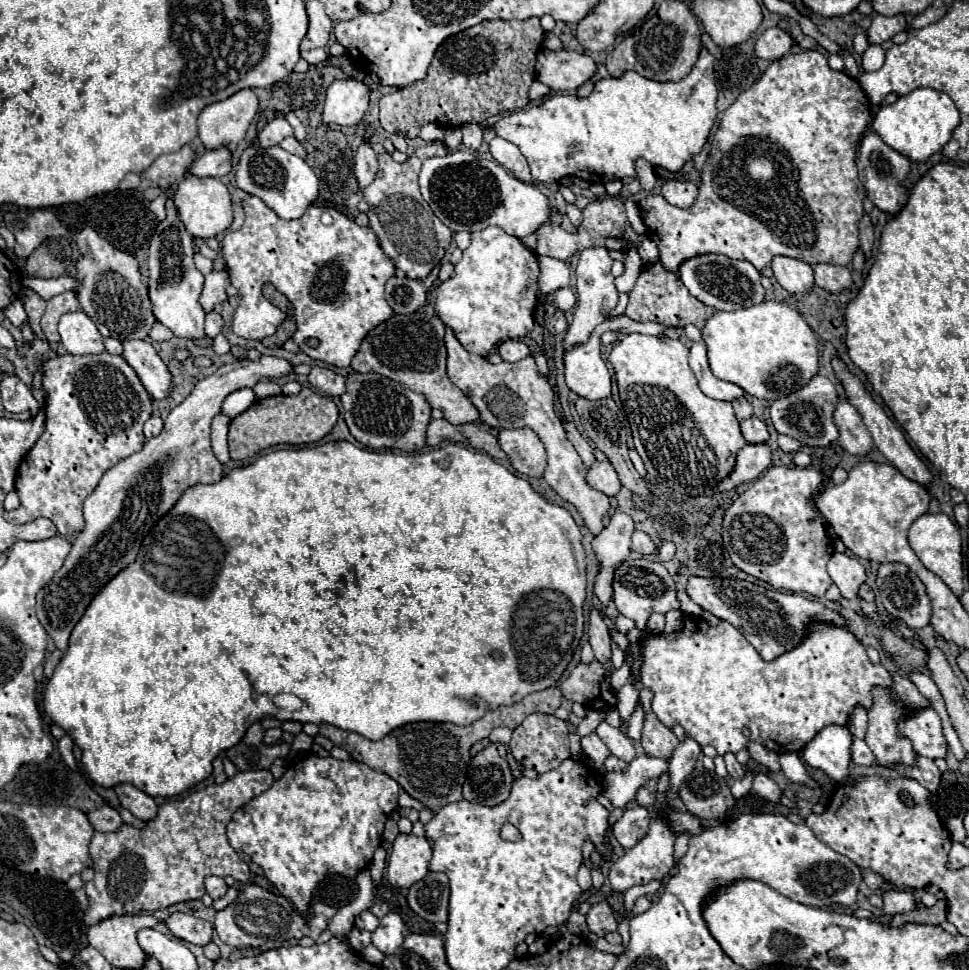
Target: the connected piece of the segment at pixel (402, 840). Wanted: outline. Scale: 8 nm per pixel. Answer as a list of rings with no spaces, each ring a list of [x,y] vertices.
[[[398,834],[388,856],[386,878],[394,888],[410,888],[428,874],[432,848],[426,838],[414,834]]]

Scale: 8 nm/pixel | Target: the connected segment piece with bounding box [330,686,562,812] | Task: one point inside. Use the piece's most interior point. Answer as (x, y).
(429, 760)

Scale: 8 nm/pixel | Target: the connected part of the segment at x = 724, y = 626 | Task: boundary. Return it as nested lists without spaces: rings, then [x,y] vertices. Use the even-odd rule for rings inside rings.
[[[684,614],[682,628],[672,634],[646,632],[640,642],[642,668],[640,680],[644,688],[652,690],[652,712],[658,720],[674,728],[680,724],[690,738],[700,746],[710,744],[720,756],[726,752],[736,754],[748,746],[750,740],[760,742],[776,754],[800,752],[820,728],[828,724],[844,726],[848,714],[856,704],[868,708],[872,704],[872,684],[888,684],[890,674],[882,664],[872,664],[866,656],[866,648],[860,640],[846,628],[832,622],[814,620],[806,626],[804,638],[790,652],[780,654],[772,662],[764,662],[754,646],[744,638],[744,634],[730,622],[720,620],[716,626],[708,624],[702,616]],[[742,726],[750,728],[750,736],[742,736]]]

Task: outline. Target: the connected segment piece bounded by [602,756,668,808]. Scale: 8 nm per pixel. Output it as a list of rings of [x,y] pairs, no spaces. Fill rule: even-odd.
[[[652,756],[634,758],[624,772],[608,772],[604,776],[602,794],[612,802],[614,808],[624,808],[630,800],[636,798],[638,788],[646,786],[648,780],[658,778],[662,772],[668,772],[668,762]]]

